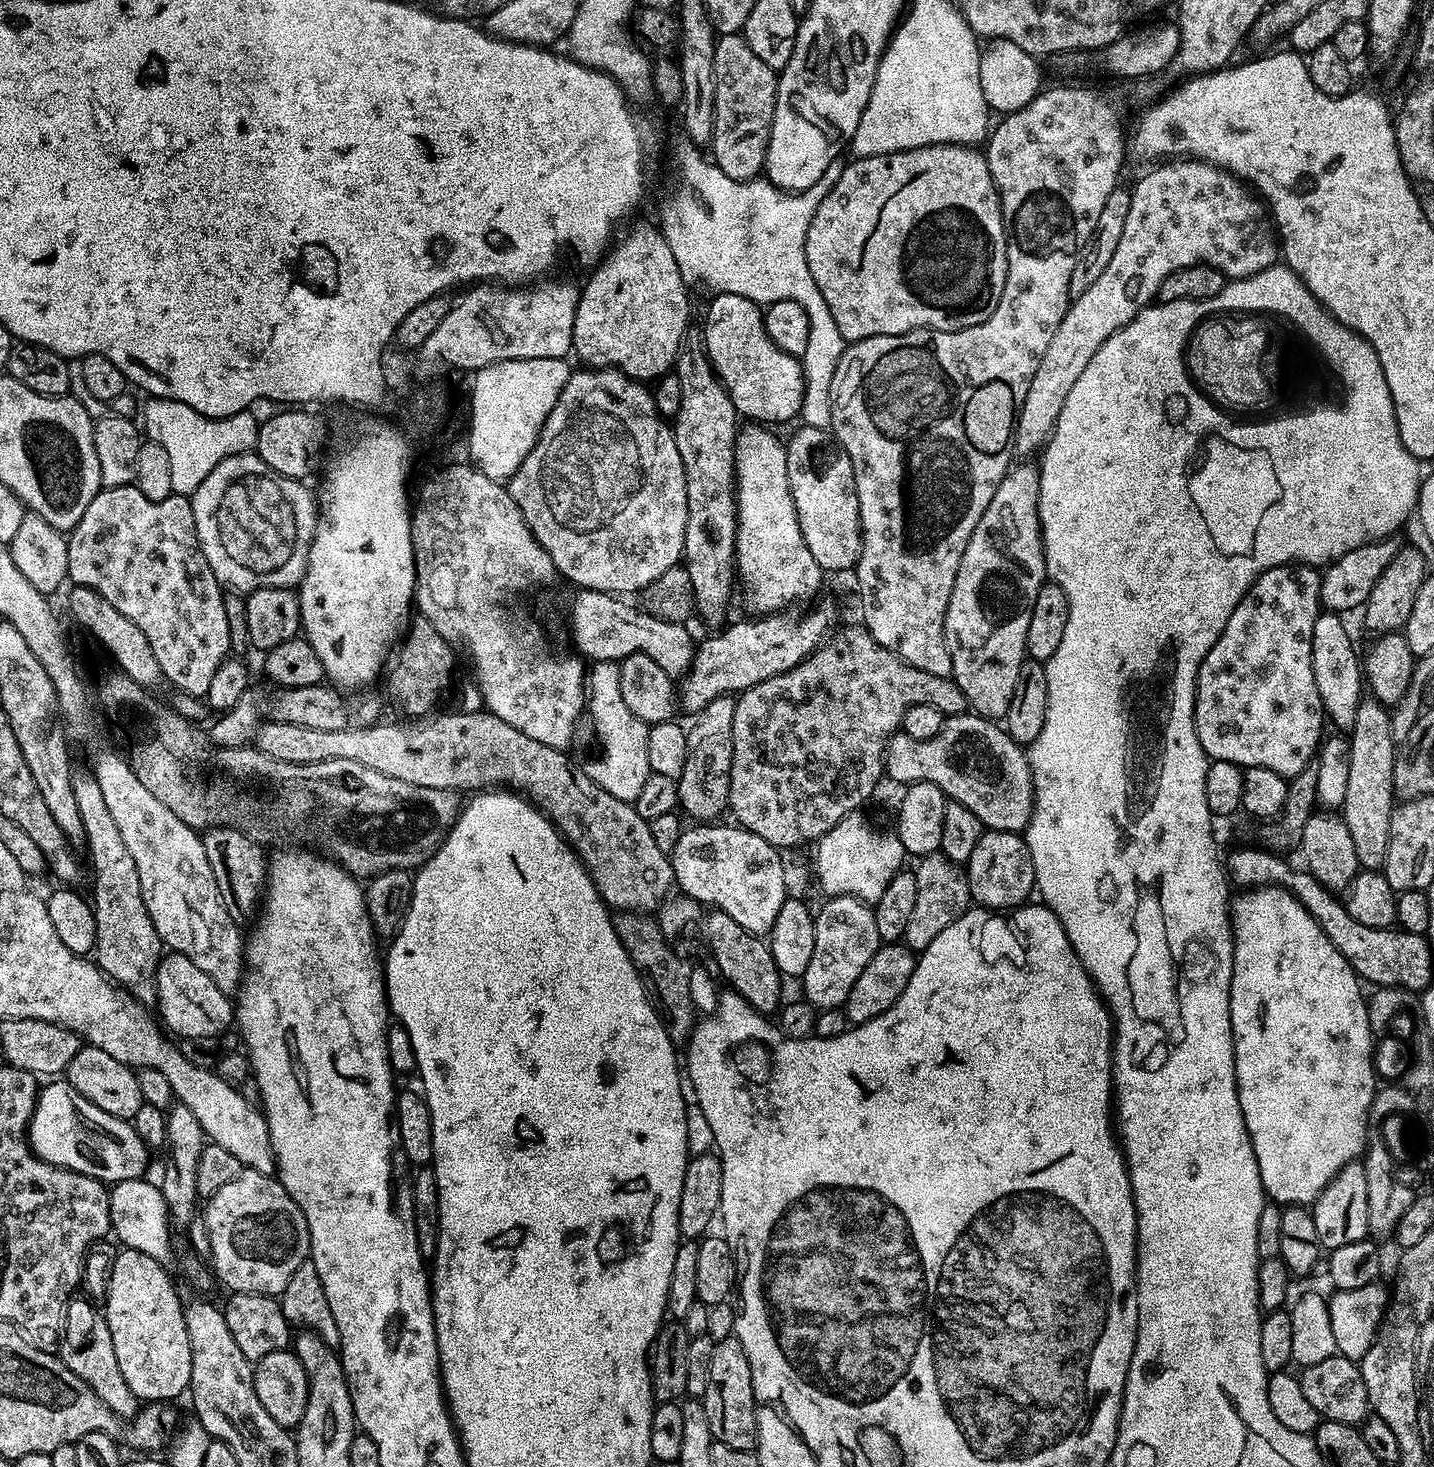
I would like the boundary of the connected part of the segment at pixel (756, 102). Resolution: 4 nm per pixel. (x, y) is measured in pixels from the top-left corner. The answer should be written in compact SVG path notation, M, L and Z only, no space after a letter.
M726 34L716 41L716 53L714 54L714 130L712 131L712 143L710 156L722 174L730 174L735 180L755 180L764 172L764 159L768 149L768 134L774 118L774 106L776 105L777 69L766 66L754 50L740 34Z

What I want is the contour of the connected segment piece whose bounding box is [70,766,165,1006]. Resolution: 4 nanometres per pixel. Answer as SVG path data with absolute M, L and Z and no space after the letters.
M73 767L70 787L74 790L74 802L78 802L78 814L82 814L84 827L84 843L86 853L92 859L92 896L90 903L96 914L96 947L94 963L113 984L124 988L135 1000L148 1006L156 998L156 971L160 965L160 957L165 951L160 941L158 930L154 930L154 922L146 910L146 902L142 902L142 882L138 882L138 866L134 866L134 858L126 847L125 840L110 814L106 801L102 799L102 790L98 787L98 778L91 767Z

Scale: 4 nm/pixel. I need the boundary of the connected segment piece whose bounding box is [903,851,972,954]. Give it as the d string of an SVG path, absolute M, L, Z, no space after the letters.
M932 852L929 856L919 857L918 866L914 871L918 882L918 898L914 902L914 914L910 918L910 926L906 926L903 943L913 952L919 954L924 951L946 926L950 926L963 912L969 911L972 895L968 885L967 871L961 865L946 858L943 852Z

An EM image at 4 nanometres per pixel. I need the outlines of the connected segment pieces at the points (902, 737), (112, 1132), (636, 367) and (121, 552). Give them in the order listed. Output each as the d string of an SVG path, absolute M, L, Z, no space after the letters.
M952 714L934 738L910 738L903 730L886 745L884 771L899 786L934 782L948 800L978 814L985 829L1023 833L1032 817L1032 771L1025 749L987 716Z
M48 1082L39 1089L36 1098L36 1109L28 1123L28 1145L32 1152L46 1164L59 1168L68 1168L83 1176L92 1176L103 1180L111 1186L123 1180L139 1180L148 1168L150 1149L143 1138L136 1132L136 1127L122 1118L114 1118L114 1114L106 1114L106 1110L98 1110L94 1102L86 1102L78 1090L74 1090L67 1082Z
M655 223L636 224L624 237L615 241L614 247L591 269L592 277L580 288L580 300L576 304L576 313L574 314L574 334L572 335L572 352L581 360L581 365L589 369L614 368L618 372L624 372L632 379L641 382L659 381L661 376L667 376L673 371L676 363L676 355L680 353L680 345L684 342L684 337L690 331L688 325L688 287L689 285L682 278L678 270L678 262L674 262L674 254L670 254L670 246L666 242L663 232Z
M132 484L117 488L101 487L100 492L90 502L90 506L86 506L86 514L82 514L82 518L78 518L78 522L72 527L71 532L67 533L67 537L68 580L73 585L90 588L98 594L102 594L102 598L106 598L106 602L110 602L110 606L114 606L114 610L118 610L118 614L126 614L126 618L130 618L130 622L134 622L134 626L138 626L138 630L142 630L142 634L146 634L146 642L150 642L150 650L154 650L154 658L158 658L160 675L165 681L169 680L173 684L173 689L186 692L191 696L206 697L207 691L210 690L210 682L213 681L214 672L229 657L231 642L230 629L226 622L226 611L223 605L225 593L206 562L206 554L202 554L200 549L194 526L194 510L191 499L173 494L161 500L151 500L146 498L146 494L142 494L142 490L138 490Z

